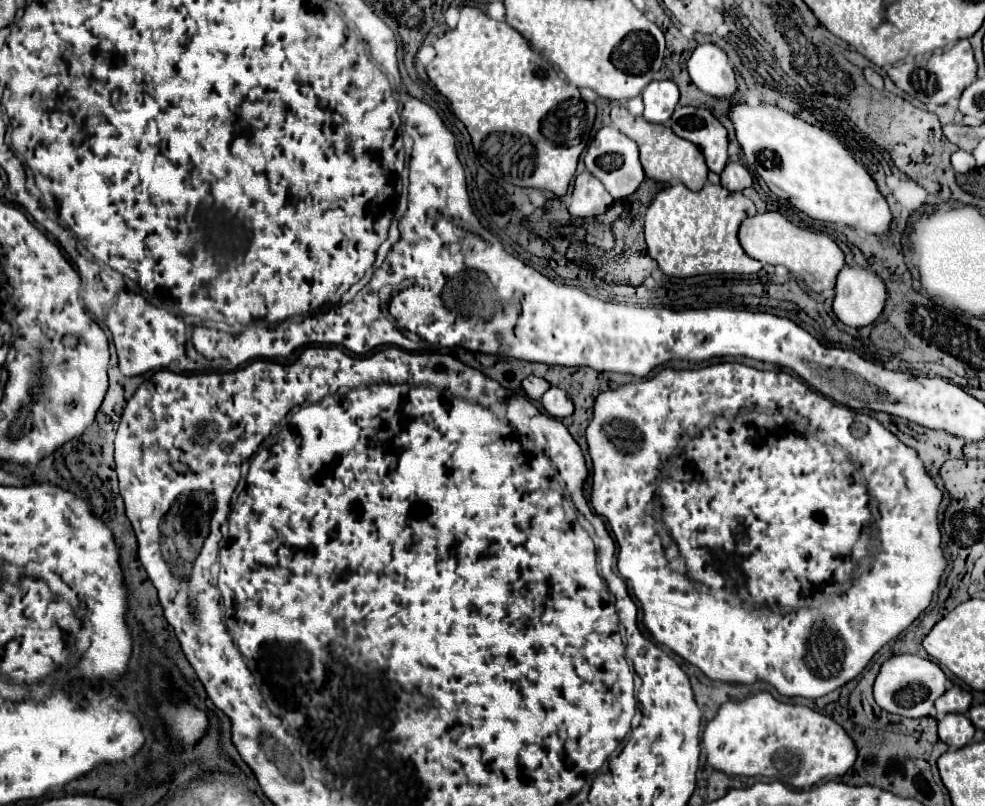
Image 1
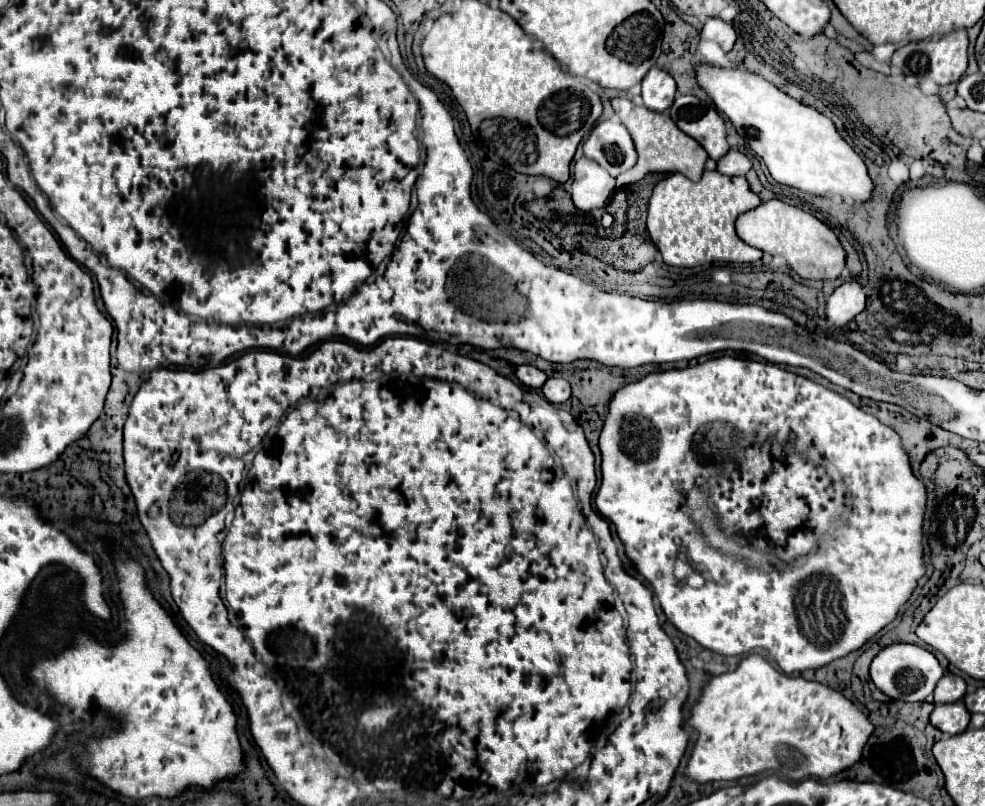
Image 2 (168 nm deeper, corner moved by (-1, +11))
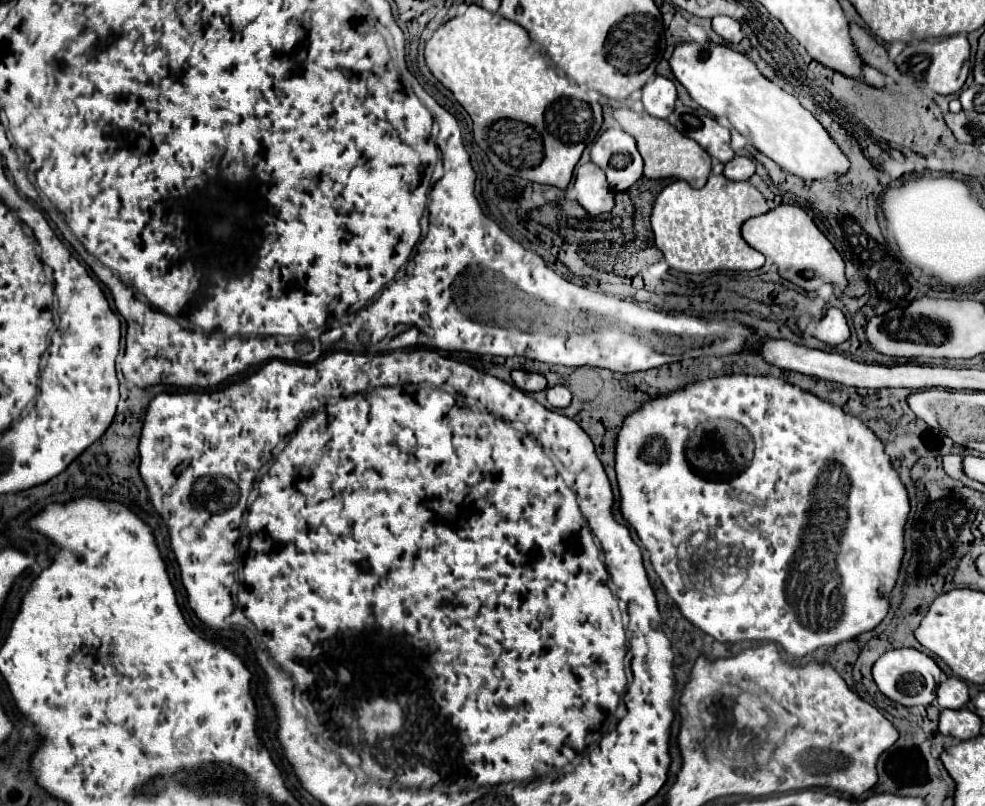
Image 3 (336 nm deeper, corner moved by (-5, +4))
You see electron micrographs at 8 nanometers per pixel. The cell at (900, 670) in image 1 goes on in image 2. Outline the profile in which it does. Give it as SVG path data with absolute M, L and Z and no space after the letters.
M891 644L883 648L873 658L869 672L871 672L871 680L883 694L887 694L893 700L903 700L903 702L927 700L927 696L933 694L933 688L939 682L939 678L945 674L939 660L929 650L917 644Z

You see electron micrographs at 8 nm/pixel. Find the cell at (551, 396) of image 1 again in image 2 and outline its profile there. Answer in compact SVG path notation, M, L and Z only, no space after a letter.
M547 378L541 390L543 390L543 396L553 404L563 404L571 396L571 386L563 378Z

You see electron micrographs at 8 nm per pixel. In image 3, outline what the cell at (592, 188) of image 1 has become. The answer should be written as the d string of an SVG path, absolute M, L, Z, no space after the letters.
M585 163L577 169L575 199L591 217L609 213L615 207L615 193L607 183L605 173L593 163Z

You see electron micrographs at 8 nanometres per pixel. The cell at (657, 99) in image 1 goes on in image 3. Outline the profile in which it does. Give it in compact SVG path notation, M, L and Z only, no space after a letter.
M657 75L645 83L643 105L649 115L659 117L659 119L667 119L675 109L675 101L677 101L675 85L667 77Z

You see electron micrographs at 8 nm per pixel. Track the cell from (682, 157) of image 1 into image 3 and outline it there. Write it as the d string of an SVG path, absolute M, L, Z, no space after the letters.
M629 109L619 111L619 119L623 121L623 129L635 137L637 141L637 149L645 161L645 171L643 175L647 179L665 179L665 177L675 177L675 179L683 179L689 185L693 185L695 189L701 189L711 173L711 157L709 153L703 151L703 147L699 147L697 143L693 143L693 139L681 135L669 121L665 119L657 119L651 117L647 113L633 113Z

